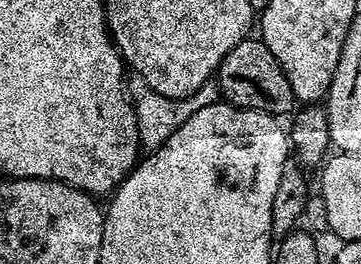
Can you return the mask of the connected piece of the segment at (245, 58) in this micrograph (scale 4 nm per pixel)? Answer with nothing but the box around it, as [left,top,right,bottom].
[218,37,297,117]

